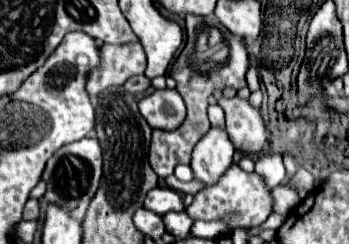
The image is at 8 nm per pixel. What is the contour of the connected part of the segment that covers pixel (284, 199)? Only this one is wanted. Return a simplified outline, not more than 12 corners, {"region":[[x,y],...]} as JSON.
{"region":[[288,182],[274,188],[274,212],[298,206],[298,190]]}

